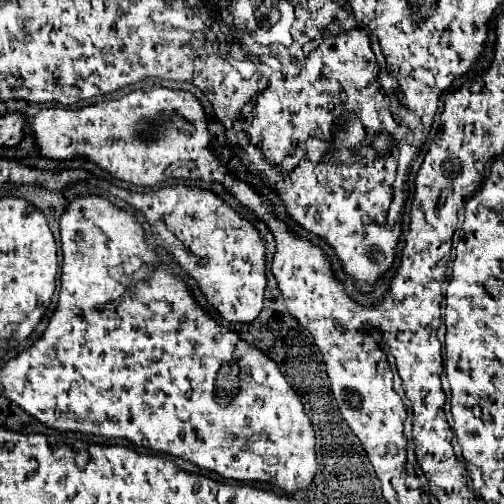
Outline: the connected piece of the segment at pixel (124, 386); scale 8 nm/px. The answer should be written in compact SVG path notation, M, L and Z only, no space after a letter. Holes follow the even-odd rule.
M84 195L74 199L68 209L64 211L60 219L60 235L62 235L62 287L60 287L60 299L54 315L50 317L46 333L24 353L20 353L14 361L8 361L8 365L2 369L2 395L22 407L26 413L36 417L42 425L56 429L56 431L76 431L84 435L102 435L102 437L112 437L112 439L126 439L132 445L146 447L152 451L162 451L174 457L182 457L194 465L200 465L202 469L214 471L224 479L234 479L234 481L260 481L260 483L270 483L278 489L284 489L288 493L300 491L312 485L312 479L316 475L316 437L314 429L304 413L304 405L298 397L298 393L290 387L290 383L284 379L280 373L278 365L264 355L260 349L254 345L248 345L242 341L236 333L220 327L212 317L208 317L192 299L188 287L180 277L174 277L164 265L154 265L158 263L156 253L146 247L144 235L142 235L142 225L136 221L134 215L116 209L112 203L108 203L104 197L98 195ZM136 271L146 271L142 277L140 273L134 275ZM122 277L130 277L134 285L126 285Z

